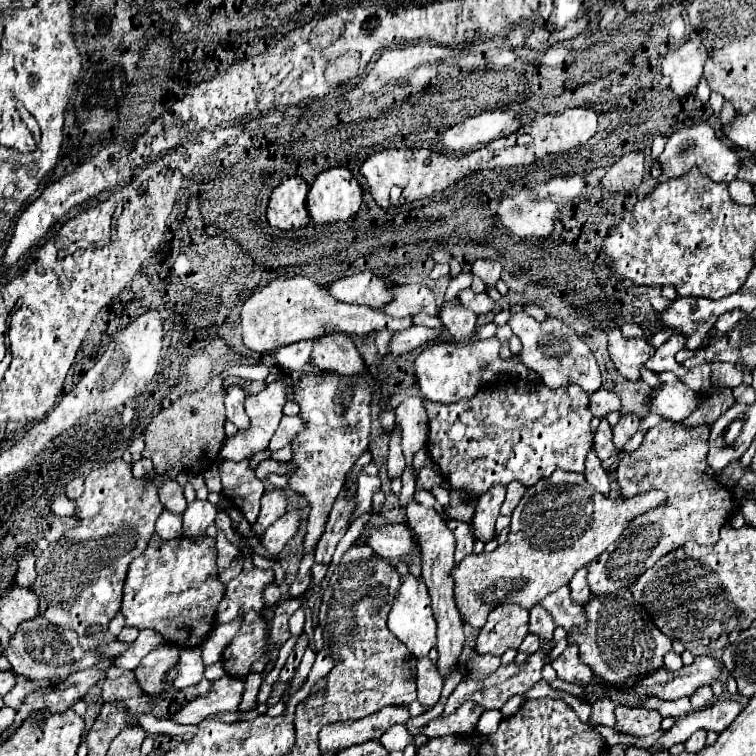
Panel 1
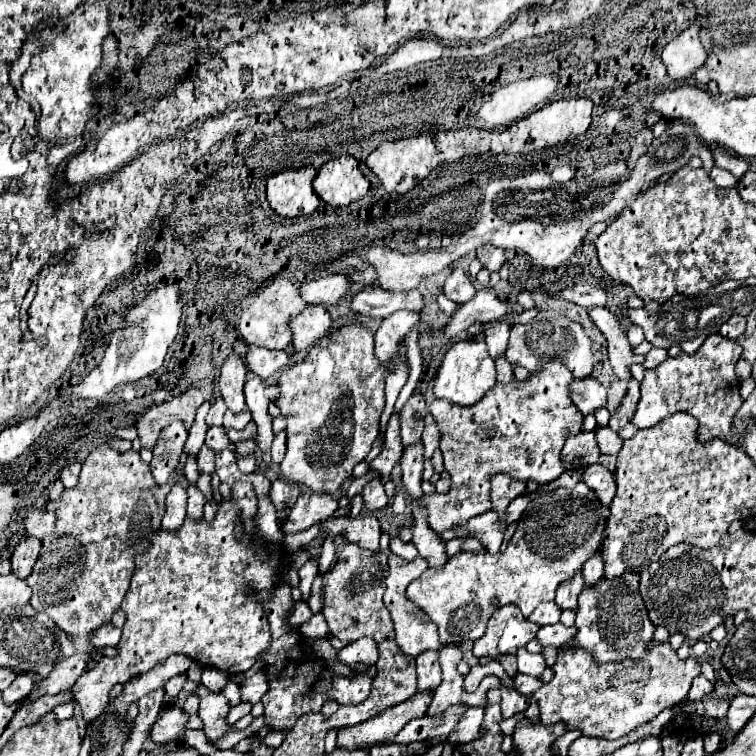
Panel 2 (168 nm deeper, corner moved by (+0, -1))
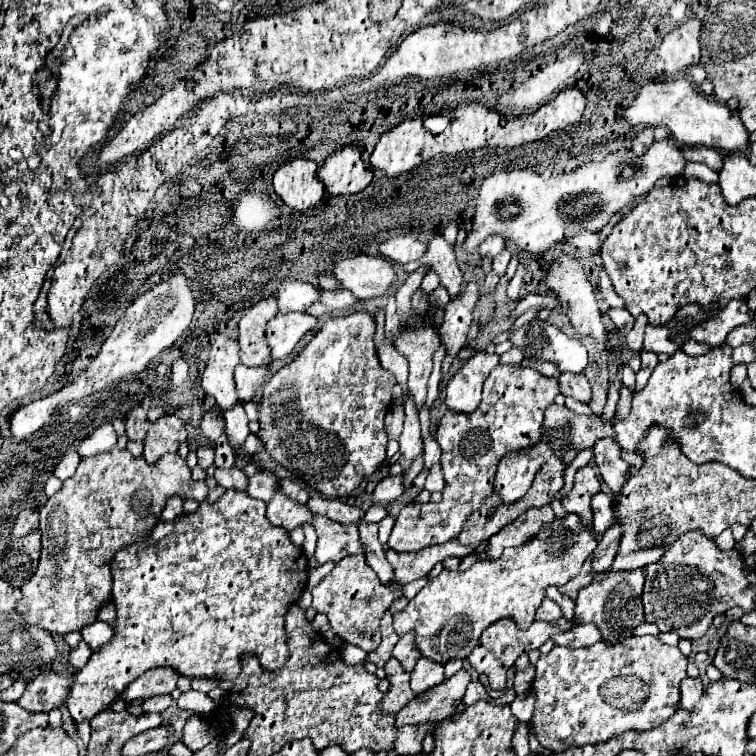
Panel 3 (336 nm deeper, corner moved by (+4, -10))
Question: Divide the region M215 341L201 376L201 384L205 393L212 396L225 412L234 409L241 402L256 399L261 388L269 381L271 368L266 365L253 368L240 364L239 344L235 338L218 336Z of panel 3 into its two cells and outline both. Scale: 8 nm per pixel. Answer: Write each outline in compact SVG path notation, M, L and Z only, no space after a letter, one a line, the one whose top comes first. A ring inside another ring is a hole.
M218 336L211 347L204 372L201 376L202 388L216 400L223 412L238 405L235 368L240 364L239 344L235 338Z
M239 364L235 368L234 380L236 382L237 398L239 402L247 402L258 397L261 388L269 381L271 368L266 365L260 367L247 367Z

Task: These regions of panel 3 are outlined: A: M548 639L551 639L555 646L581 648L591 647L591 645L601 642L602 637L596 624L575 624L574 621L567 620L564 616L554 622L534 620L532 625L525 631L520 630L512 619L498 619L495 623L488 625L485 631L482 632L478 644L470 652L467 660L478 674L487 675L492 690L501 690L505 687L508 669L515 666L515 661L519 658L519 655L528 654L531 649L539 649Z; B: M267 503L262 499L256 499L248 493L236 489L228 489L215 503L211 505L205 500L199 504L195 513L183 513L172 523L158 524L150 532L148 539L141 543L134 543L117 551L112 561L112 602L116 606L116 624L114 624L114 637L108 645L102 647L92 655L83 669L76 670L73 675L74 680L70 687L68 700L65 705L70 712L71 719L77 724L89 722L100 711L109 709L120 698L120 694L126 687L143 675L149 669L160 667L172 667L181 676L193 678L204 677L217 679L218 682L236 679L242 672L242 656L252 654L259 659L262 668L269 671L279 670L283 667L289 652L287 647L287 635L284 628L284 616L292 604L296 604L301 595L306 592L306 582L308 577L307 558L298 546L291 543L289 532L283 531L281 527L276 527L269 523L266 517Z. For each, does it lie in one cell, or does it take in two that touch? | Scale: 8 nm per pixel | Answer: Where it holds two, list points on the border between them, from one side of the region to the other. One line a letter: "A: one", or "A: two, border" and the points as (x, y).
A: two, border (575, 625), (568, 630), (554, 634), (550, 638)
B: one

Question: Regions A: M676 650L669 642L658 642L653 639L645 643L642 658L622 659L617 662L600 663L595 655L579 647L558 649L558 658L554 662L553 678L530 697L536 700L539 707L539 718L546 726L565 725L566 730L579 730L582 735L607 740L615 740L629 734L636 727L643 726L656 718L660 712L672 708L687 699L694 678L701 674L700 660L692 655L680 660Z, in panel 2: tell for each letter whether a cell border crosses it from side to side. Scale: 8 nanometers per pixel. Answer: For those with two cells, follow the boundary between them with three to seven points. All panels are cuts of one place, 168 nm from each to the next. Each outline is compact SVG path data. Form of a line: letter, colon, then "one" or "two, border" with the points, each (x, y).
A: one

